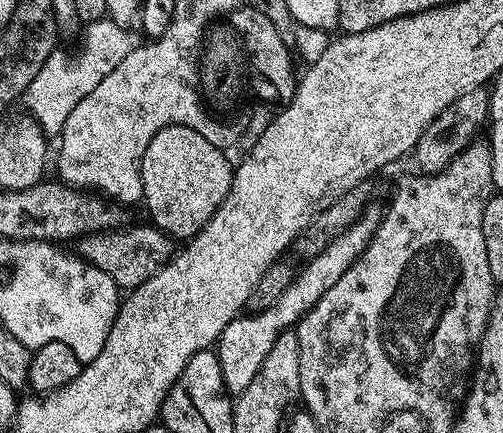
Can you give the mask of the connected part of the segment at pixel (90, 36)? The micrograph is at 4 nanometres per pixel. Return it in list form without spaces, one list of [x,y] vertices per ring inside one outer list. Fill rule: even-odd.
[[[108,17],[86,24],[85,30],[83,44],[76,49],[75,55],[57,49],[47,58],[45,65],[41,65],[37,77],[33,77],[27,87],[27,111],[47,137],[55,137],[62,132],[65,121],[69,121],[69,113],[73,113],[79,104],[79,99],[75,97],[89,97],[90,91],[97,89],[97,85],[101,85],[101,81],[105,81],[105,77],[109,77],[109,73],[113,73],[113,69],[117,69],[117,65],[133,49],[131,31],[127,27],[119,27]],[[71,93],[75,94],[72,99]]]

